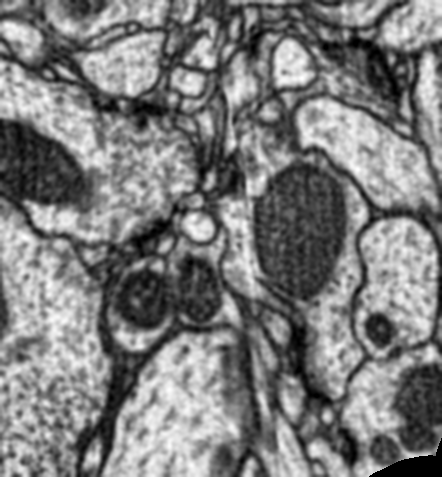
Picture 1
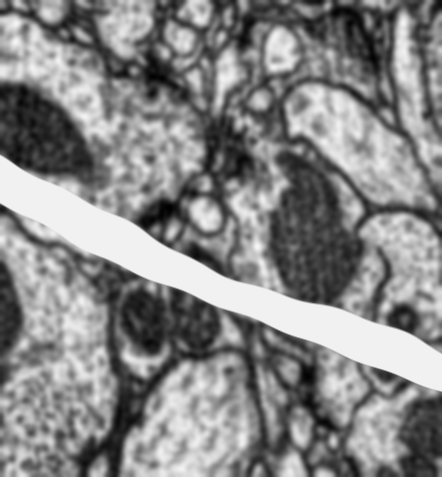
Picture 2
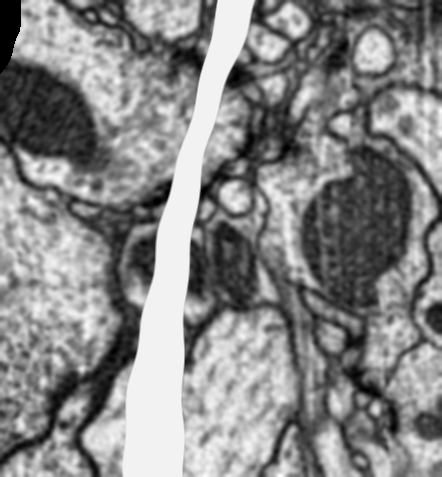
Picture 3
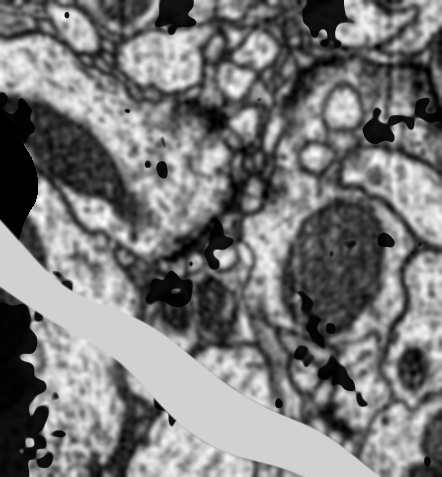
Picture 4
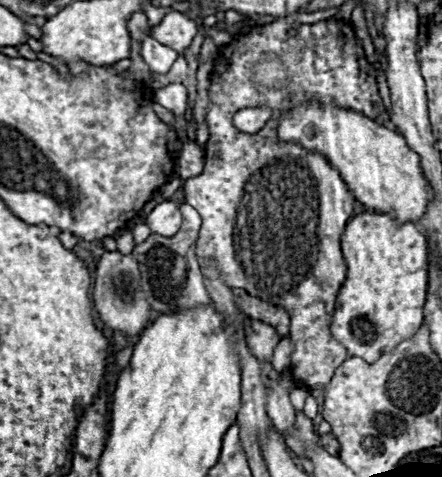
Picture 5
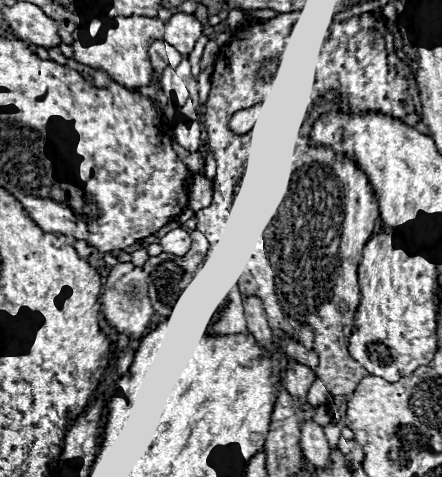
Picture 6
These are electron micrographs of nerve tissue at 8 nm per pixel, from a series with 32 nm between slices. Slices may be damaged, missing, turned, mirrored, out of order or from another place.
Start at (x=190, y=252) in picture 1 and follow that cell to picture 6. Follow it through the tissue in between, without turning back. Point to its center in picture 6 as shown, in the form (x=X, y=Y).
(x=178, y=285)

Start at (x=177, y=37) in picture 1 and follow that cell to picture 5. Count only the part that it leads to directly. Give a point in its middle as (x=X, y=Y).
(x=139, y=30)

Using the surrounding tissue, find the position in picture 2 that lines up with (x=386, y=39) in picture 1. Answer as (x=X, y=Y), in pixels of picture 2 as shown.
(x=364, y=3)

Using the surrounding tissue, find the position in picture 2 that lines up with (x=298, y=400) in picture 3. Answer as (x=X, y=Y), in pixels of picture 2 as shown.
(x=262, y=438)

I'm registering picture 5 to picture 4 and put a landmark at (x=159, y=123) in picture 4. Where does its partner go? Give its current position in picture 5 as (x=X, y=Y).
(x=90, y=101)

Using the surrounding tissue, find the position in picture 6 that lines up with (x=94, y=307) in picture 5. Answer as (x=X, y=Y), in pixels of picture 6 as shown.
(x=101, y=313)

